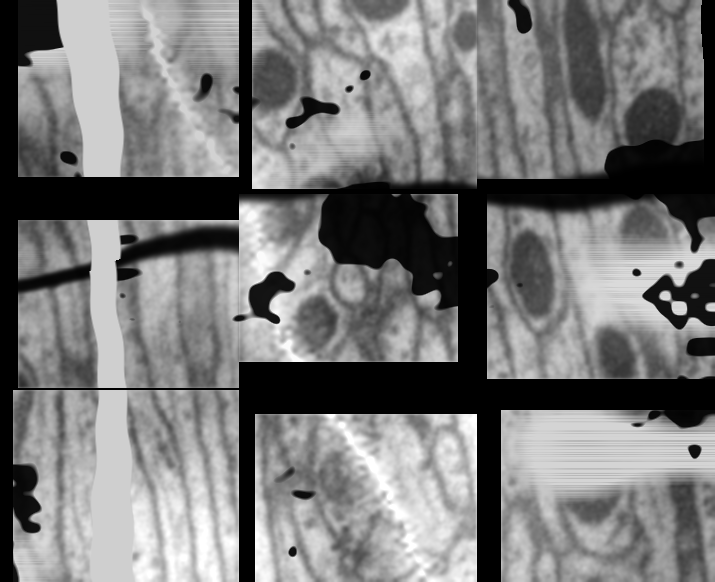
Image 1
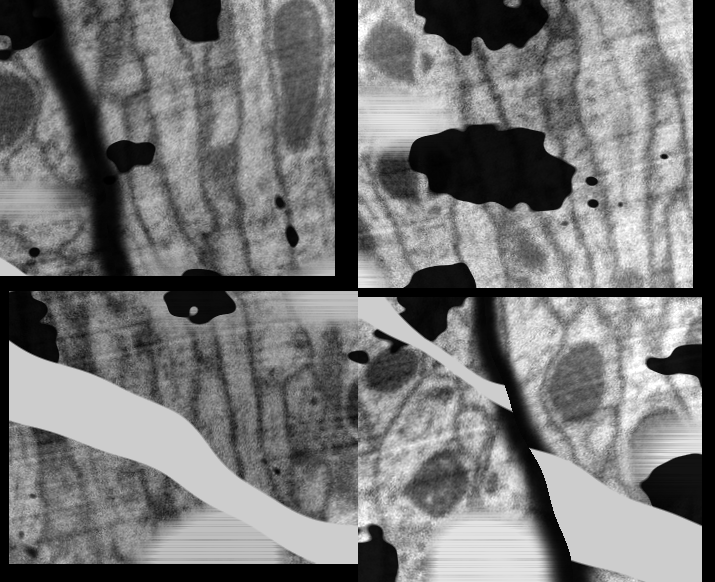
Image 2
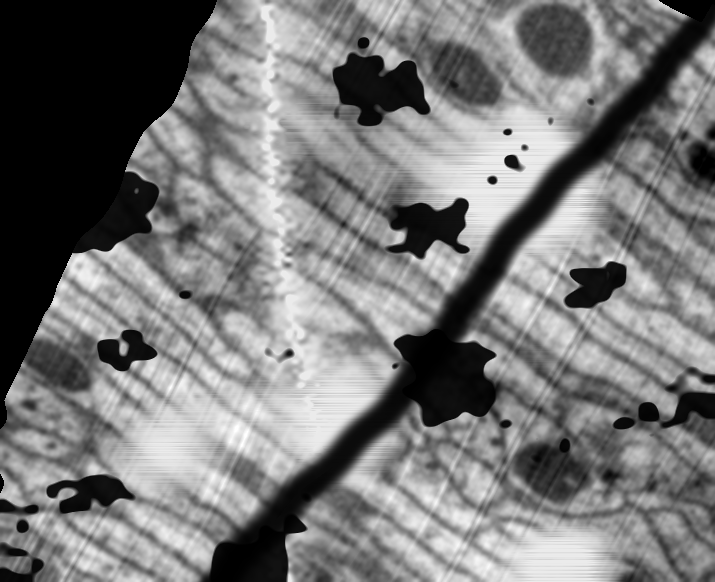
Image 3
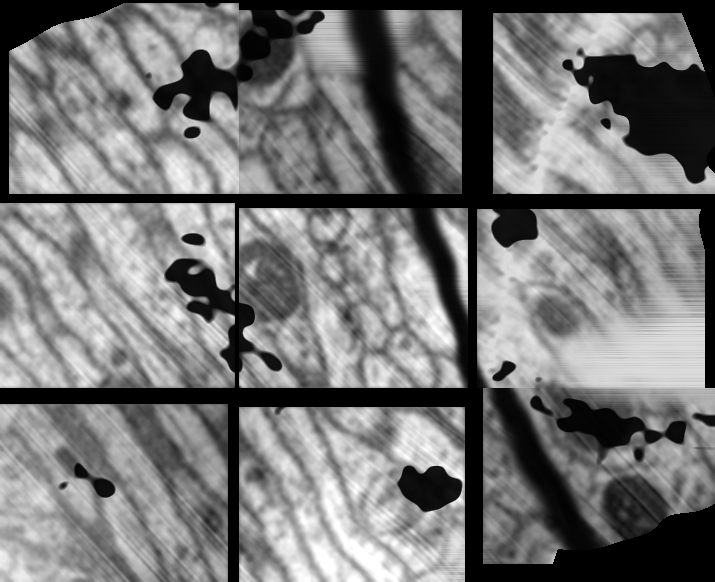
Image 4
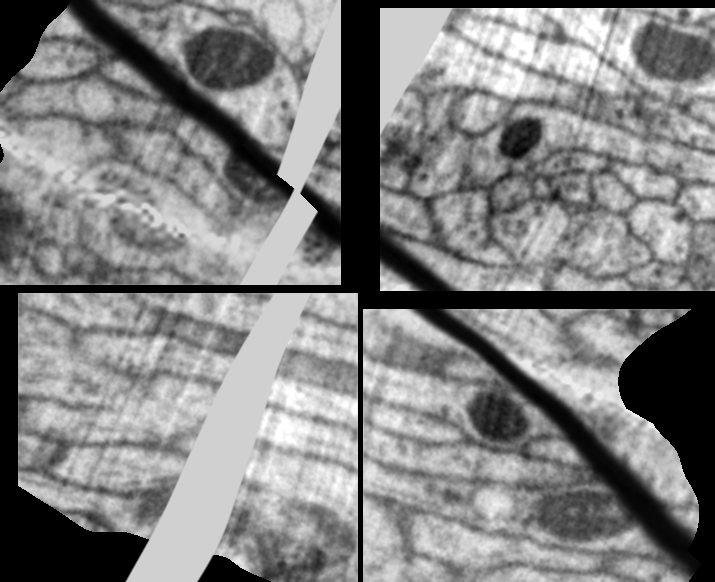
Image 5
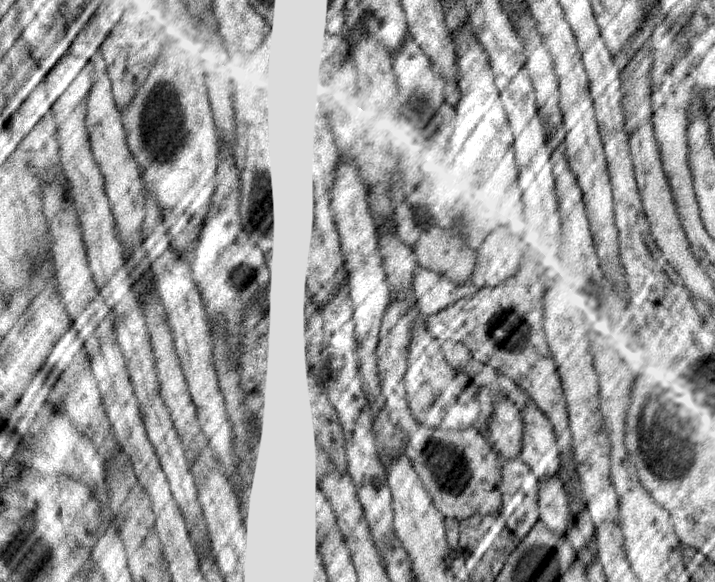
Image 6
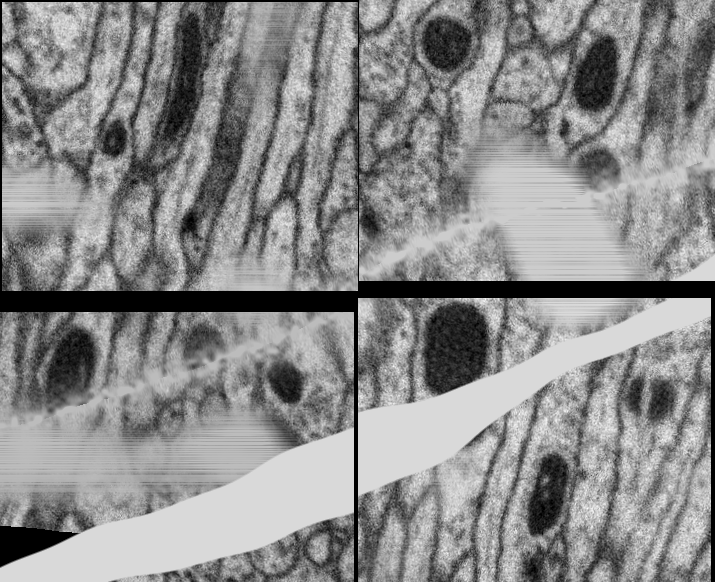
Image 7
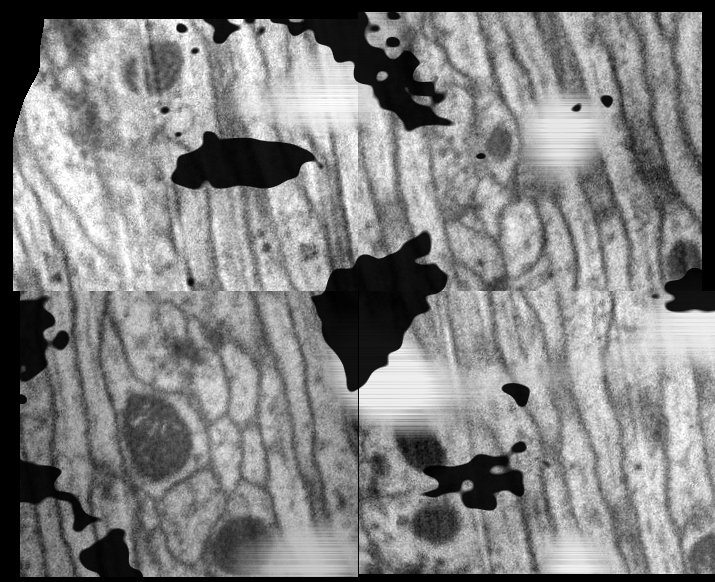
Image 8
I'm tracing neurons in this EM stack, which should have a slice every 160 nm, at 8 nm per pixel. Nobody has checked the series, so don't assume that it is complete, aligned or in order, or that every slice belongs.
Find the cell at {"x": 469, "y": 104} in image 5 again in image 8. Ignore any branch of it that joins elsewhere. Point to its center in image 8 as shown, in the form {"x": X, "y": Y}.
{"x": 523, "y": 240}

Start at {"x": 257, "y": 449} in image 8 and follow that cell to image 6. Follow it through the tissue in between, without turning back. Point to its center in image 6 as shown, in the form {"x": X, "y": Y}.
{"x": 555, "y": 511}

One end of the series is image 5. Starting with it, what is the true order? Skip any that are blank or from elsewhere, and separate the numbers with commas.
5, 6, 8, 3, 4, 1, 2, 7

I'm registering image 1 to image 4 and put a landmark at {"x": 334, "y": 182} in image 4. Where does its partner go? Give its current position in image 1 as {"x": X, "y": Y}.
{"x": 414, "y": 146}

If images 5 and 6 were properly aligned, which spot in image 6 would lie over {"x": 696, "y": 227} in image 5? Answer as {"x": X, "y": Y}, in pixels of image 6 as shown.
{"x": 539, "y": 538}

